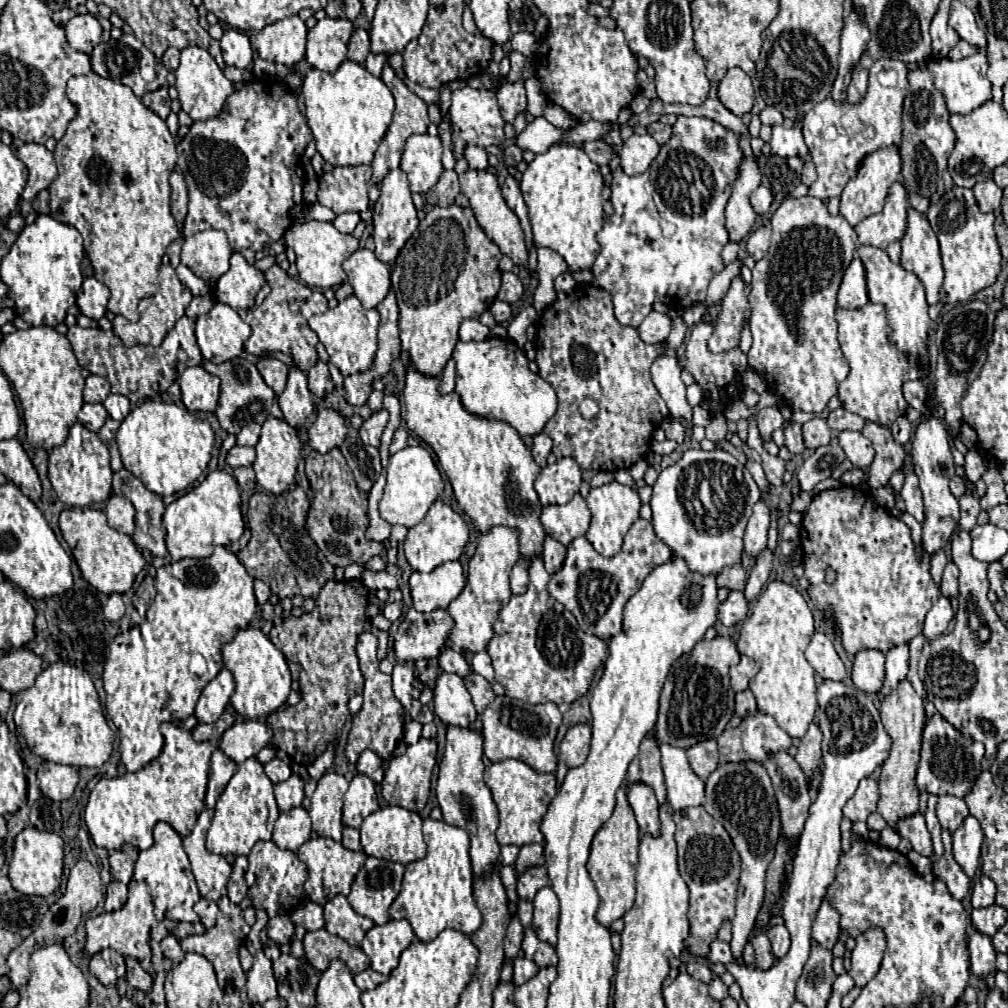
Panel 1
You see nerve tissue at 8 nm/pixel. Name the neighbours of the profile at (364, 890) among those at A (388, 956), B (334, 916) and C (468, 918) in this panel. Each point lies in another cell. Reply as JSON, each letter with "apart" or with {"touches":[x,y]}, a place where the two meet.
{"A":{"touches":[381,924]},"B":{"touches":[359,913]},"C":{"touches":[397,893]}}

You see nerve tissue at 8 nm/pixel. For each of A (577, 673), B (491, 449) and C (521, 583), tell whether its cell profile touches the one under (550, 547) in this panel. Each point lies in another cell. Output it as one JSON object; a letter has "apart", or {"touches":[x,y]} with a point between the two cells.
{"A":{"touches":[544,566]},"B":{"touches":[542,544]},"C":"apart"}

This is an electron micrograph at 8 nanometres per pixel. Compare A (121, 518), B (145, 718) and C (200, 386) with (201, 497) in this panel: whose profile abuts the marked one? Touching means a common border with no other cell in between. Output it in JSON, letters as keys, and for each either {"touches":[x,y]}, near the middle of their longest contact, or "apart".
{"A":"apart","B":{"touches":[201,557]},"C":"apart"}

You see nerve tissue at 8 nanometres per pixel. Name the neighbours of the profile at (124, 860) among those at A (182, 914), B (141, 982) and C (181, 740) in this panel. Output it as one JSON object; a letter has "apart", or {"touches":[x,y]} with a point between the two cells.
{"A":{"touches":[134,864]},"B":"apart","C":{"touches":[126,844]}}

